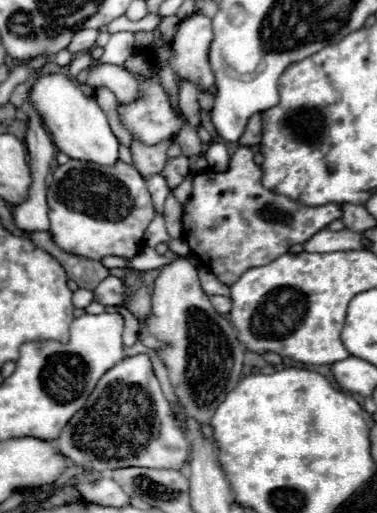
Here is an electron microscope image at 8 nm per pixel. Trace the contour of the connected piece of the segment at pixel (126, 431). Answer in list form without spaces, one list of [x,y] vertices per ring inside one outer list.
[[[147,354],[123,358],[105,372],[87,404],[67,422],[53,444],[75,466],[93,472],[123,466],[181,470],[189,456],[189,442],[173,418]]]

